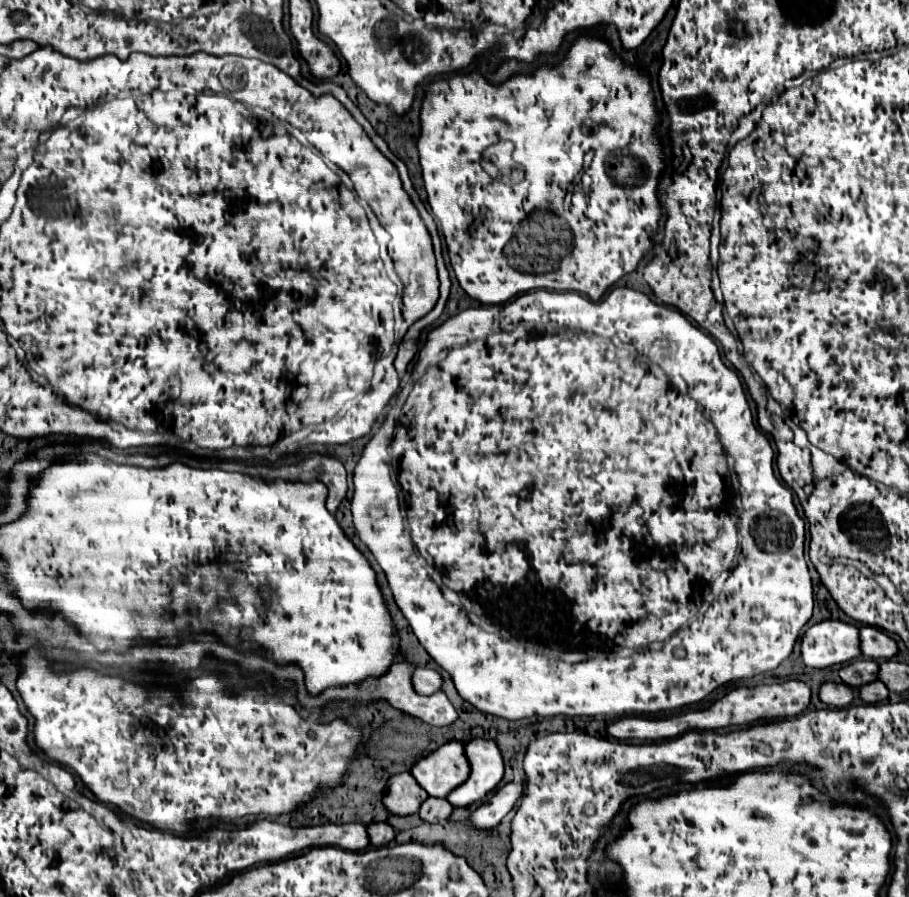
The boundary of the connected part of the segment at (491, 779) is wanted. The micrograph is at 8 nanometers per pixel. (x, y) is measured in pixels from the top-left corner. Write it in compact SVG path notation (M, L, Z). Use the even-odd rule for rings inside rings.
M474 738L464 746L464 754L470 762L470 776L464 784L460 784L460 788L446 796L454 808L470 806L472 802L482 800L500 784L504 776L502 754L494 740Z

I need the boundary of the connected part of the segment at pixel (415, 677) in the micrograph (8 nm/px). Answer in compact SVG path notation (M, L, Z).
M414 668L412 672L412 688L416 690L416 694L428 696L438 692L442 686L442 678L436 670L422 670L422 668Z

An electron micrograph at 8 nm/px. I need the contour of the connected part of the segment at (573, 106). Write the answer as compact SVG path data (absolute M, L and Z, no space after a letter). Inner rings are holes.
M580 36L576 40L576 44L572 44L572 48L568 50L568 54L564 56L562 62L558 62L554 66L544 64L532 76L512 76L502 86L490 86L478 72L472 72L470 76L450 76L450 78L436 80L426 90L426 98L422 102L420 122L422 122L422 132L420 132L420 138L418 138L418 152L420 152L424 186L426 186L426 192L428 192L428 204L430 204L432 214L436 216L436 220L438 220L438 224L442 228L442 234L444 234L444 240L446 240L446 246L448 246L448 256L450 256L454 274L456 274L462 290L470 298L476 298L482 304L492 304L494 306L494 304L504 304L506 300L510 300L518 292L522 294L522 292L528 292L528 290L572 290L572 292L578 292L578 294L586 294L590 300L596 302L596 300L602 298L602 294L606 292L606 288L612 286L618 278L622 278L624 274L634 272L636 266L640 264L642 256L652 248L650 236L658 232L658 220L660 220L660 214L662 214L656 192L658 192L658 176L660 176L660 170L664 168L664 158L662 158L658 140L654 138L656 108L654 108L652 88L650 88L648 76L642 74L640 70L632 68L632 66L626 66L620 60L620 56L616 56L612 52L612 48L604 40L592 38L592 36ZM498 140L512 140L514 142L514 146L516 146L514 160L524 170L524 180L520 184L514 184L514 186L498 186L498 182L494 182L482 170L482 166L480 166L480 154L482 154L482 150L486 146L490 146L490 144L496 144ZM608 154L624 154L624 156L632 156L632 158L638 160L634 172L618 174L618 176L630 176L630 178L614 178L614 174L610 170L606 170L606 158L608 158ZM548 234L552 234L554 238L562 238L562 242L556 242L556 244L566 244L566 240L570 242L570 238L572 238L570 248L566 248L566 246L552 246L554 250L548 250L548 242L546 240L552 238ZM536 250L538 252L548 252L548 256L544 256L542 262L540 260L532 260L534 256L540 258L540 254L536 254Z

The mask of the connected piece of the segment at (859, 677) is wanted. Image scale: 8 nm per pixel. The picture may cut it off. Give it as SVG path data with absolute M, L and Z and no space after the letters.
M858 658L858 660L852 660L850 664L842 666L838 676L842 678L844 684L856 688L856 686L862 686L862 684L874 682L876 680L876 668L878 668L878 664L874 660Z

